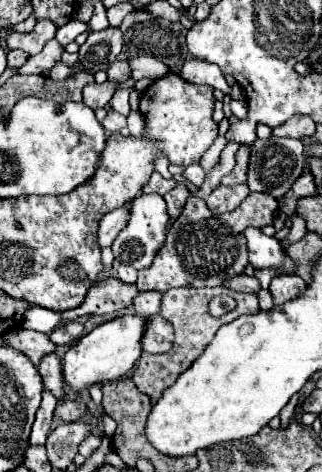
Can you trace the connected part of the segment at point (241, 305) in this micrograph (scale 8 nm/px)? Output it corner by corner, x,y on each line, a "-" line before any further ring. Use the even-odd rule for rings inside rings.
184,287
184,289
170,289
170,291
166,291
162,295
162,311
160,311
160,315
174,325
176,341
174,341
174,347
166,355
142,353
142,357
138,359
138,367
136,367
134,375
132,375
132,379
134,379
136,387
140,389
140,393
146,393
150,399
160,399
164,389
168,389
178,379
178,375
184,373
200,357
202,349
206,349
206,345
214,339
216,331
222,325
234,321
240,315
256,313
256,311
258,311
258,297
256,295
236,293
236,291
230,291
226,287
212,287
212,289
206,287
206,289
196,289
196,291
190,291
188,287
-
216,295
230,295
236,301
236,309
226,313
226,315
222,315
222,317
212,317
208,313
208,303

